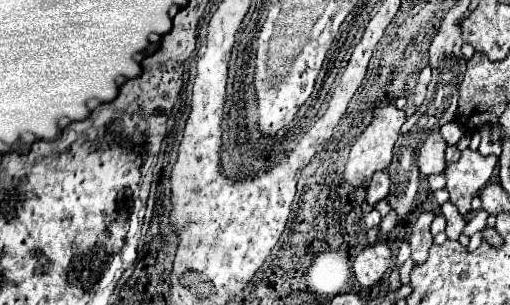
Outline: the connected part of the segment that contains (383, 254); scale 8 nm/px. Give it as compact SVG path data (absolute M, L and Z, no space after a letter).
M374 243L358 253L354 259L354 277L364 287L374 287L392 263L392 253L386 243Z

